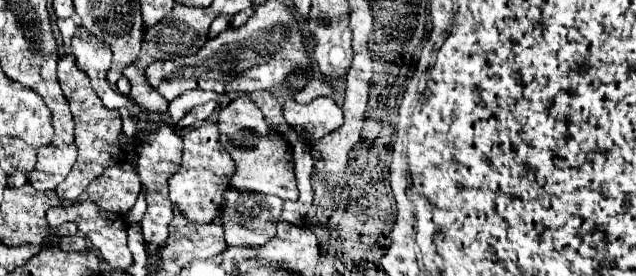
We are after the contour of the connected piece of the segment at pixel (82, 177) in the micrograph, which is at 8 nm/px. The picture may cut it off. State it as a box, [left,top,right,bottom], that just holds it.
[55,57,125,203]

